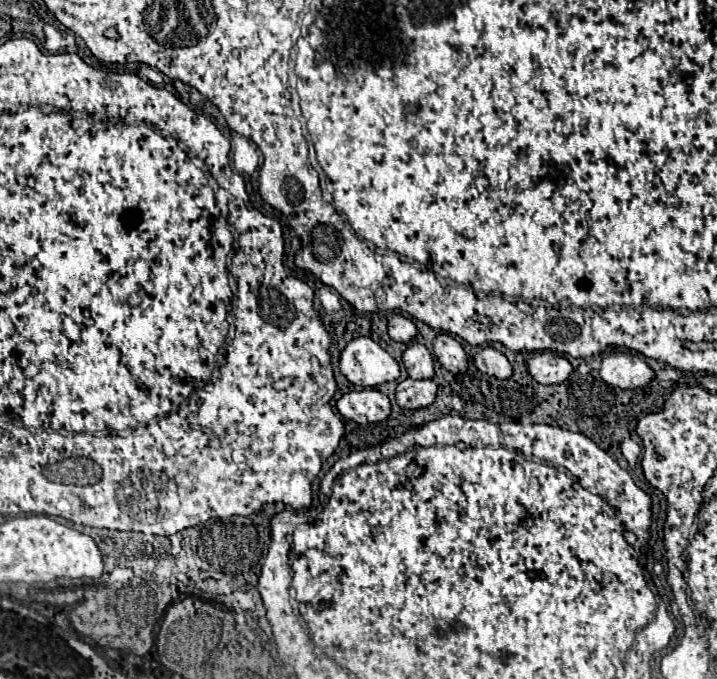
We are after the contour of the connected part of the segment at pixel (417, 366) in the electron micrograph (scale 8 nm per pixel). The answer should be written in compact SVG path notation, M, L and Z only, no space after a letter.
M411 342L409 348L403 352L403 364L407 368L409 378L413 380L433 378L433 356L419 342Z

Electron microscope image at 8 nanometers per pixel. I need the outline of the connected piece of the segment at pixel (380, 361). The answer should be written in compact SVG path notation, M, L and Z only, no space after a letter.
M359 336L347 342L339 358L341 374L355 386L373 388L399 378L399 364L371 338Z

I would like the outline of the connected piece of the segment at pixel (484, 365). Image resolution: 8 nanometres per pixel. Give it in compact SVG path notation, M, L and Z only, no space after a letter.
M485 346L477 356L475 356L475 366L489 374L489 376L495 376L495 378L511 378L513 376L513 368L509 364L509 360L505 358L503 352L495 350L493 346Z

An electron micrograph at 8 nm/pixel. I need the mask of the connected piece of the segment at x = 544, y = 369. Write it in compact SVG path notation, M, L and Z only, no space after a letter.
M553 352L535 354L527 362L527 368L529 368L529 374L539 384L563 384L573 372L573 366L569 364L569 360Z

